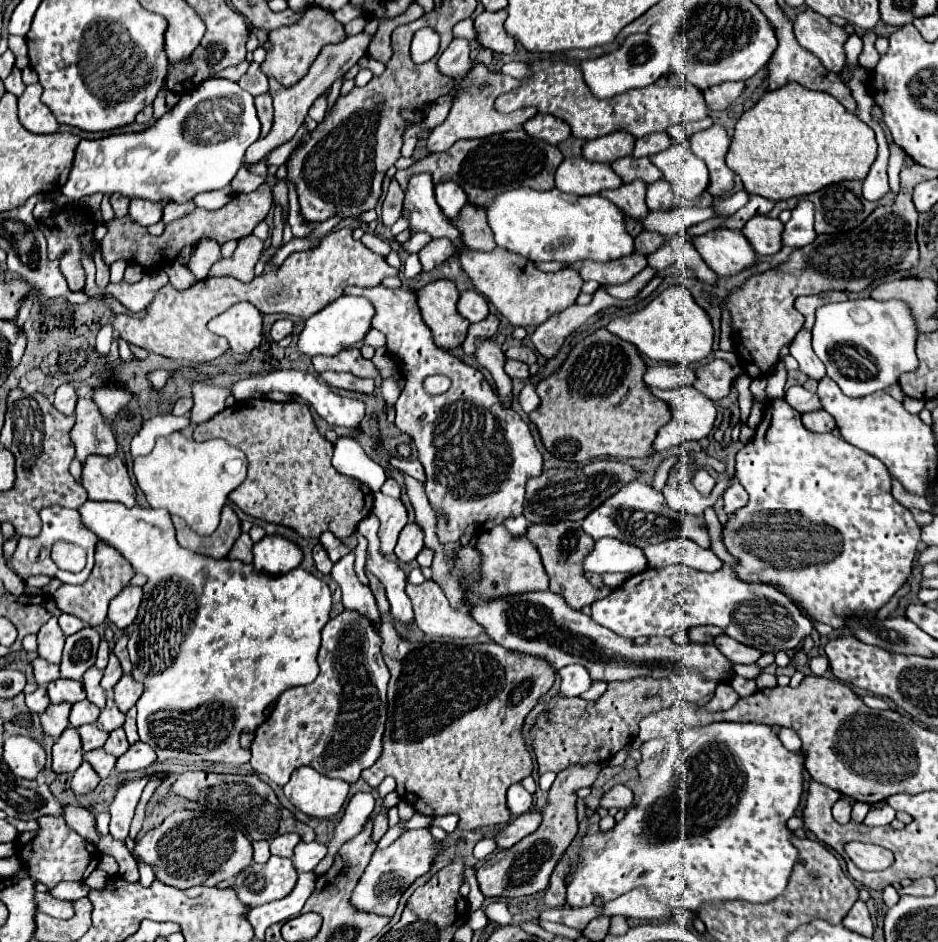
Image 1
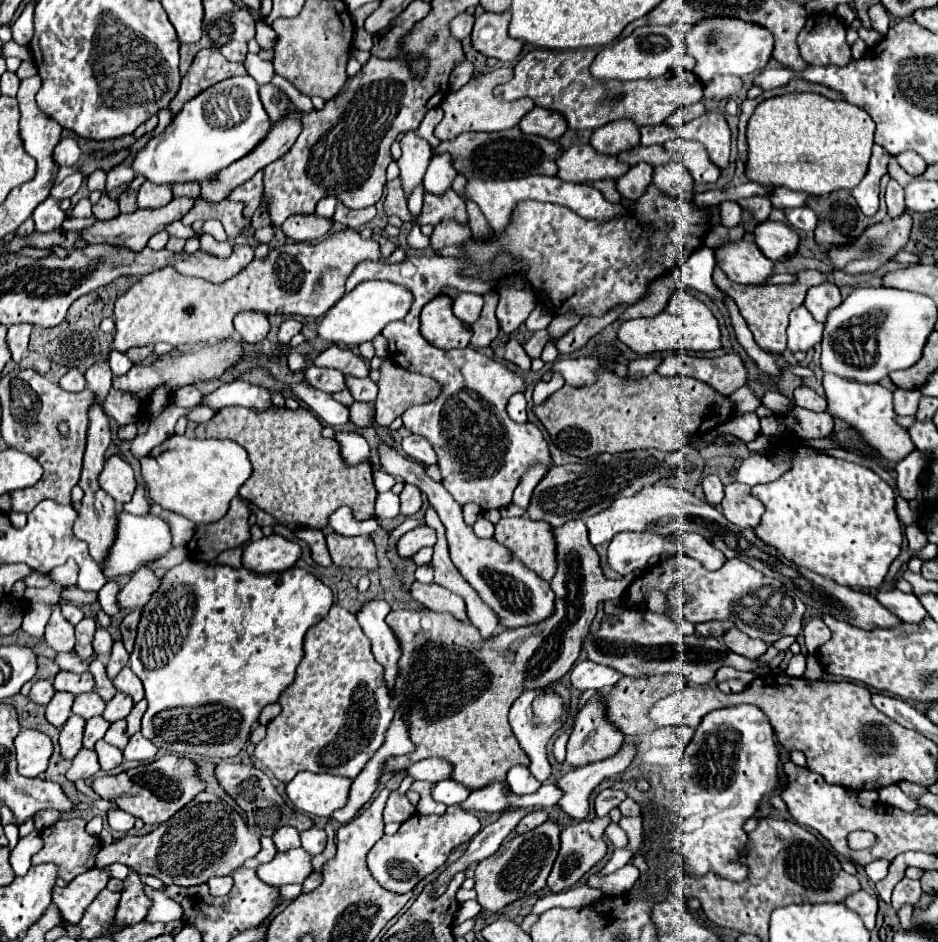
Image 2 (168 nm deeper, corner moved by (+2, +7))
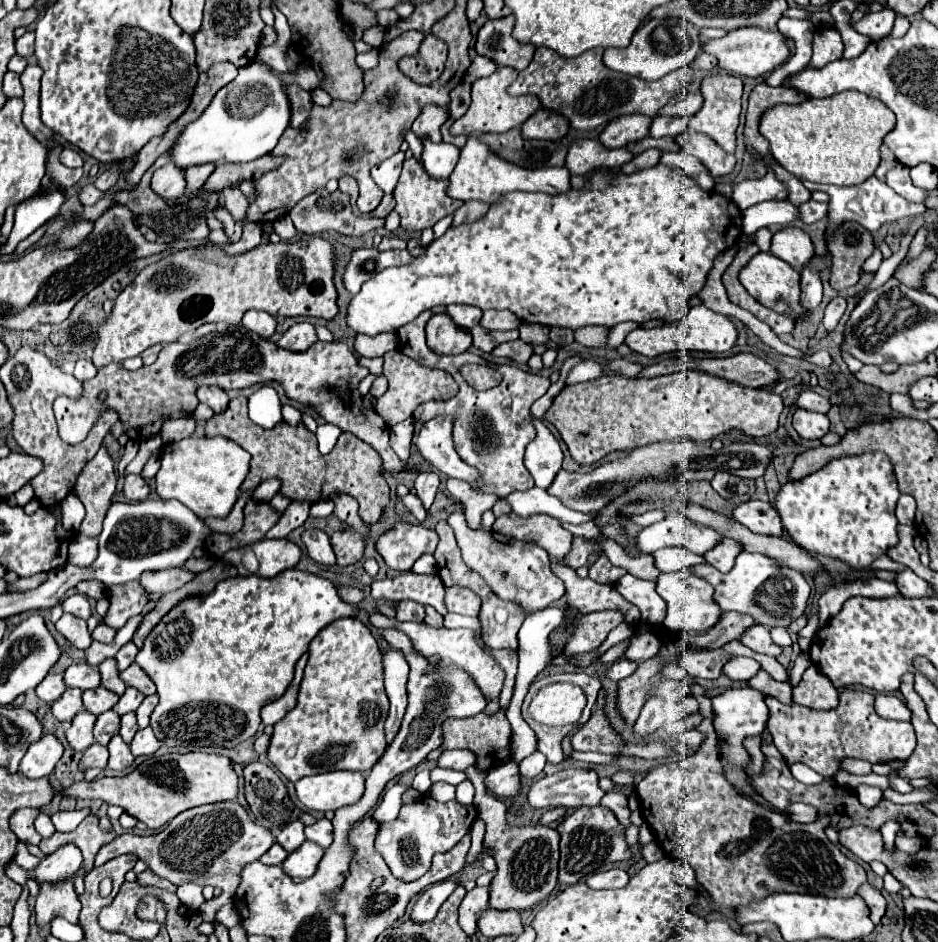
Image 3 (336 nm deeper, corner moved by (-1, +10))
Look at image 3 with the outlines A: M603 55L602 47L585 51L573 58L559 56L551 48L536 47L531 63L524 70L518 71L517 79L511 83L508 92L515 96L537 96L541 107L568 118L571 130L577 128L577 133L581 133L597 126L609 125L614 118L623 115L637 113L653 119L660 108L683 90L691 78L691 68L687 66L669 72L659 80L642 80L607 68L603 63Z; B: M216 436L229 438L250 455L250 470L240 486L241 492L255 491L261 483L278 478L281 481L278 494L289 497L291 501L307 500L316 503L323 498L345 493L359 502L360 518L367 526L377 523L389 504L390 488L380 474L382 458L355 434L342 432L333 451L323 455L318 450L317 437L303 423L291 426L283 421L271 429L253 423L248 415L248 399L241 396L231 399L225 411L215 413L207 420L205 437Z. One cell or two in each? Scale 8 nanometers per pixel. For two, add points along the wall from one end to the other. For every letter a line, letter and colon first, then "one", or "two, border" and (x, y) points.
A: one
B: one

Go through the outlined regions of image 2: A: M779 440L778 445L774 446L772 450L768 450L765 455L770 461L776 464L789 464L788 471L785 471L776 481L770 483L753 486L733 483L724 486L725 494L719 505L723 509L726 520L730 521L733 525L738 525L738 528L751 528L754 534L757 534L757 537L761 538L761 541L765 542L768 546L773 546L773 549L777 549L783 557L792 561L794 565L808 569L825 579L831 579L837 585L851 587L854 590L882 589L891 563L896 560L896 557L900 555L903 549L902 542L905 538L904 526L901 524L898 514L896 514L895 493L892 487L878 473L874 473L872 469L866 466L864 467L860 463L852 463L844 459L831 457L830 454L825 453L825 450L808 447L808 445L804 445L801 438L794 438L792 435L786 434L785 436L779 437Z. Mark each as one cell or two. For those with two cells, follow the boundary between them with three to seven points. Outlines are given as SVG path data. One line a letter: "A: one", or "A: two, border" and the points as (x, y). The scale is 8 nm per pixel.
A: two, border (751, 486), (750, 491), (762, 506), (760, 520), (751, 528)

